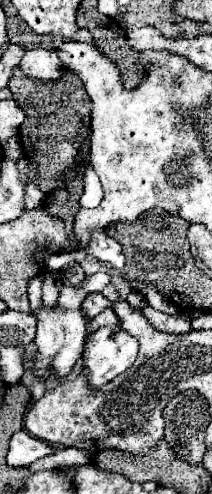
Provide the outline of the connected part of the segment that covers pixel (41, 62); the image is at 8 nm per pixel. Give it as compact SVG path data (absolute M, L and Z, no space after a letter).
M44 48L26 50L24 60L20 62L20 68L30 78L40 78L40 80L56 80L64 74L64 66L60 64L58 52L56 50L44 50Z

